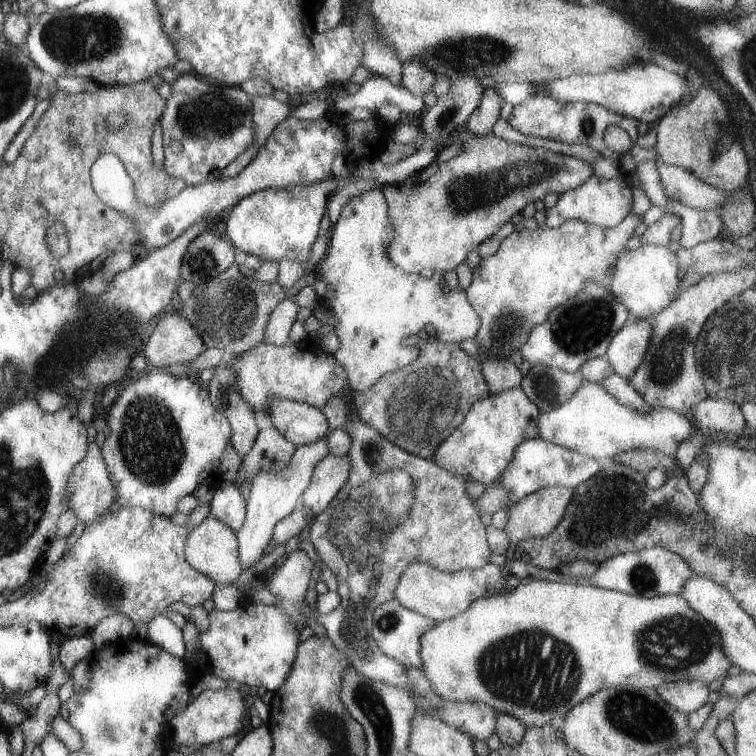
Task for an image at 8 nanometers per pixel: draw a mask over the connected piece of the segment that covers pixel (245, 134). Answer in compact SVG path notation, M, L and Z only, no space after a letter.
M192 74L178 76L170 86L172 94L165 100L166 105L160 116L160 126L164 132L163 168L170 176L182 178L189 186L217 180L222 176L222 170L240 156L254 140L252 110L250 110L252 99L239 87L224 86Z

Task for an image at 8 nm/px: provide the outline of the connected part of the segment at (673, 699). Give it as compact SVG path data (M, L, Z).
M661 682L655 689L668 706L686 715L706 705L710 694L709 688L700 682Z

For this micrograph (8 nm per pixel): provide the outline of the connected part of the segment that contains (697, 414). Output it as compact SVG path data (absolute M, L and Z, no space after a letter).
M704 398L692 406L688 418L698 431L726 433L734 438L741 437L745 427L740 405L727 399Z

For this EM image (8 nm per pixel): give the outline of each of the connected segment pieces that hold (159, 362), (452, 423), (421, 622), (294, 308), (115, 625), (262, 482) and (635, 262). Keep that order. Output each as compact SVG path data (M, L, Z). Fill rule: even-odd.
M180 311L162 315L151 336L141 346L146 360L158 368L188 363L206 350L202 338Z
M413 335L404 338L402 346L418 346L420 349L418 358L408 366L384 374L368 390L349 393L349 403L353 414L360 418L361 422L372 426L389 442L415 456L433 459L438 446L454 434L472 406L487 398L490 390L482 375L480 363L464 352L459 343L430 342Z
M395 599L388 600L378 606L373 611L371 637L374 638L379 650L390 656L390 658L396 658L400 660L402 664L406 664L406 668L410 669L414 666L420 667L420 638L424 634L424 630L428 630L430 626L434 626L436 621L430 620L430 618L424 618L408 608L400 605Z
M292 298L282 300L270 316L263 342L278 347L289 341L289 333L296 322L298 312L298 304Z
M112 614L98 622L89 635L94 642L95 649L102 648L106 644L119 643L129 640L135 623L126 614Z
M320 438L312 444L300 446L294 452L287 471L258 468L254 478L249 481L248 497L245 499L247 512L242 527L237 531L238 556L244 569L249 569L263 557L264 550L272 539L276 524L291 514L300 500L300 496L311 482L316 464L328 456L326 438Z
M664 244L642 245L636 250L624 251L617 259L614 274L606 282L607 288L628 308L629 320L650 318L662 313L681 290L677 254Z

